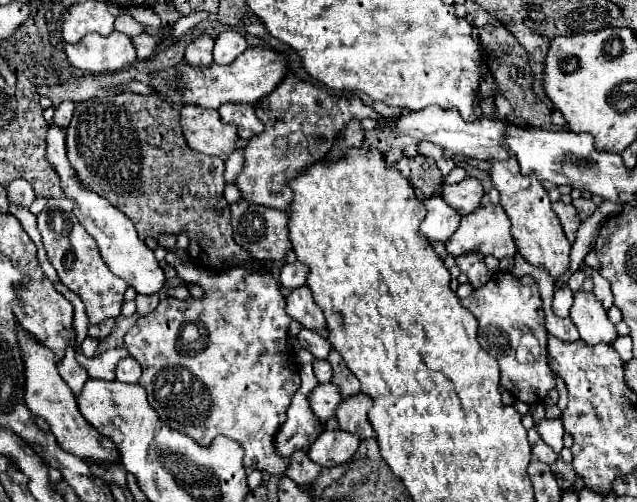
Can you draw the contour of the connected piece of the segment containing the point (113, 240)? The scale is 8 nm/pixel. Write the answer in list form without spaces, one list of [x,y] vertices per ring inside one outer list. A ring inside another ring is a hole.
[[[56,125],[50,127],[48,137],[46,137],[46,141],[48,141],[48,161],[54,165],[54,169],[60,175],[64,195],[68,199],[76,201],[76,215],[78,215],[80,223],[84,225],[84,229],[88,231],[88,235],[94,237],[104,263],[110,267],[110,271],[114,275],[124,279],[138,293],[142,293],[142,295],[156,295],[156,293],[164,295],[166,293],[166,287],[164,287],[166,277],[164,277],[164,271],[162,271],[160,263],[156,261],[154,253],[144,245],[144,241],[140,241],[140,237],[134,229],[134,223],[130,223],[130,219],[122,211],[112,207],[112,203],[102,199],[100,195],[94,195],[92,191],[86,191],[78,183],[78,179],[74,179],[74,171],[72,171],[68,159],[66,159],[64,137],[66,137],[66,133],[60,127],[56,127]]]

